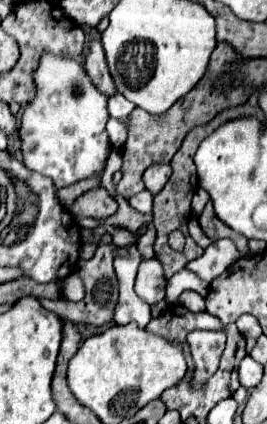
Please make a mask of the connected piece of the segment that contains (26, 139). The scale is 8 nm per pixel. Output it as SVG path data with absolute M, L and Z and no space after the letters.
M44 52L32 72L36 96L20 114L18 134L26 168L50 176L56 188L100 176L110 156L106 122L108 96L102 94L84 70L82 60Z

